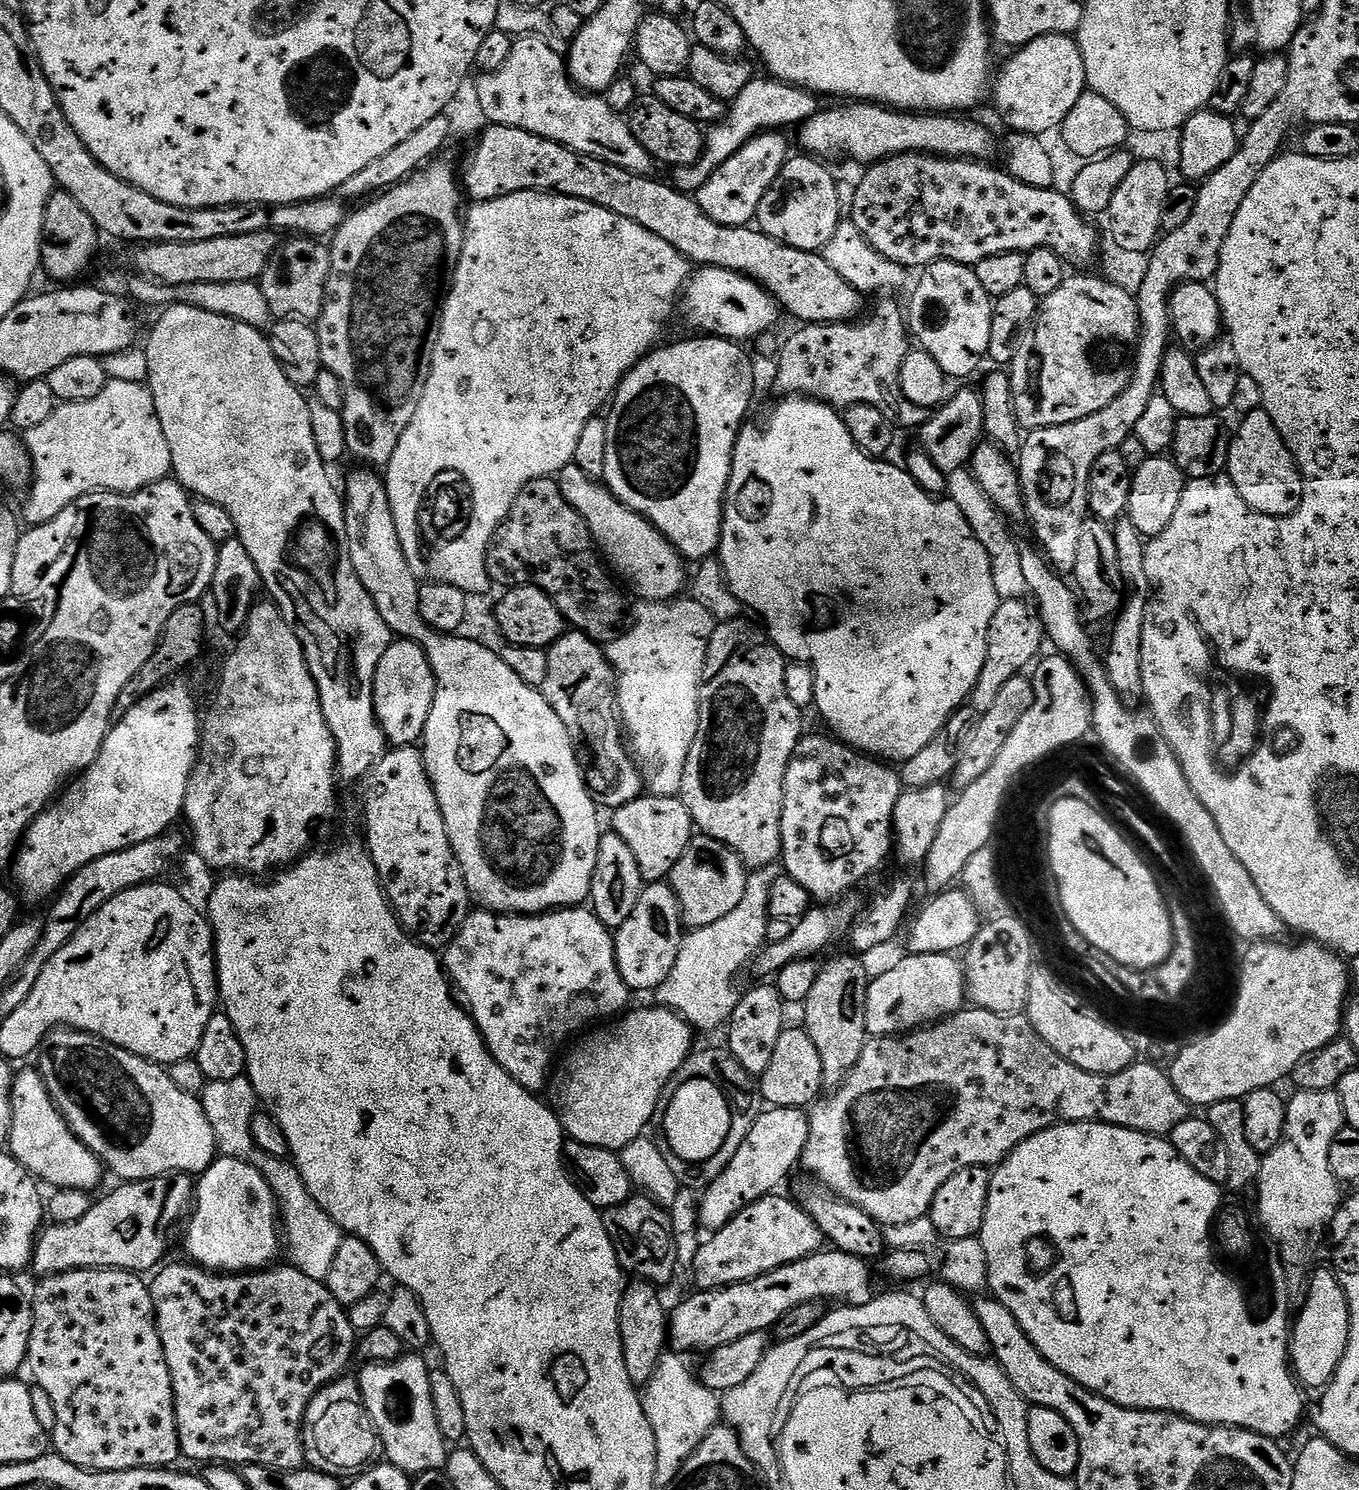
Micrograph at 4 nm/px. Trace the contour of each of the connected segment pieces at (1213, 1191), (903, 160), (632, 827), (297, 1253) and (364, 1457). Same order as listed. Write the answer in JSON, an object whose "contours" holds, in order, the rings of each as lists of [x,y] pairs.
{"contours":[[[[1057,1122],[1051,1128],[1047,1128],[1045,1132],[1034,1134],[1029,1140],[1021,1142],[1014,1151],[1002,1161],[1000,1165],[991,1173],[992,1181],[990,1182],[990,1190],[988,1191],[988,1201],[986,1202],[986,1214],[984,1221],[980,1227],[979,1240],[985,1247],[986,1262],[989,1263],[988,1272],[988,1288],[991,1295],[1002,1302],[1002,1306],[1006,1306],[1006,1310],[1010,1310],[1010,1314],[1014,1314],[1014,1318],[1018,1322],[1018,1326],[1022,1326],[1022,1330],[1030,1338],[1030,1342],[1034,1342],[1034,1346],[1052,1363],[1058,1370],[1062,1370],[1070,1378],[1074,1378],[1074,1382],[1078,1382],[1086,1390],[1090,1390],[1094,1394],[1098,1394],[1107,1400],[1113,1400],[1118,1406],[1123,1408],[1137,1408],[1140,1412],[1173,1412],[1175,1416],[1184,1416],[1187,1420],[1193,1420],[1199,1424],[1209,1426],[1219,1426],[1222,1428],[1245,1428],[1251,1432],[1257,1432],[1263,1436],[1273,1438],[1291,1437],[1297,1428],[1301,1427],[1303,1418],[1306,1416],[1306,1408],[1304,1412],[1304,1400],[1300,1397],[1302,1388],[1294,1379],[1293,1369],[1290,1367],[1290,1305],[1288,1296],[1280,1296],[1280,1308],[1276,1312],[1276,1316],[1272,1316],[1272,1320],[1268,1320],[1268,1324],[1263,1326],[1253,1326],[1248,1324],[1248,1316],[1244,1312],[1244,1304],[1240,1304],[1240,1292],[1238,1285],[1230,1282],[1229,1273],[1216,1269],[1214,1266],[1214,1258],[1210,1258],[1210,1246],[1208,1239],[1212,1236],[1212,1222],[1216,1219],[1221,1207],[1220,1192],[1221,1185],[1210,1182],[1210,1178],[1202,1178],[1202,1174],[1198,1174],[1198,1170],[1194,1170],[1194,1166],[1190,1166],[1190,1162],[1186,1162],[1186,1158],[1182,1158],[1182,1154],[1178,1154],[1178,1150],[1174,1150],[1171,1139],[1163,1136],[1148,1136],[1144,1132],[1135,1132],[1129,1128],[1119,1128],[1113,1124],[1097,1124],[1095,1122],[1085,1122],[1083,1124],[1065,1124]]],[[[919,152],[889,156],[871,165],[865,171],[868,173],[858,180],[850,222],[882,258],[905,270],[923,270],[937,260],[974,266],[982,262],[982,258],[994,258],[994,254],[1027,254],[1039,248],[1058,254],[1068,266],[1088,264],[1097,259],[1098,235],[1065,193],[1063,196],[1052,188],[1026,186],[1007,171],[1000,169],[999,172],[989,166],[986,162],[946,160],[942,156],[926,156]]],[[[641,794],[636,800],[626,802],[626,806],[615,809],[611,816],[611,831],[616,832],[618,838],[622,838],[622,842],[626,842],[626,846],[630,846],[630,851],[634,854],[635,861],[638,862],[638,870],[646,882],[667,881],[671,877],[678,858],[682,858],[682,854],[686,854],[690,842],[694,839],[692,815],[690,810],[686,810],[684,801],[679,796]]],[[[247,1075],[234,1078],[230,1082],[208,1082],[199,1097],[202,1110],[214,1130],[216,1147],[220,1156],[232,1156],[236,1160],[245,1160],[253,1164],[266,1178],[270,1190],[276,1195],[278,1220],[282,1225],[282,1244],[291,1267],[302,1270],[306,1278],[327,1281],[330,1266],[334,1263],[334,1254],[338,1254],[338,1246],[342,1239],[340,1227],[333,1222],[330,1214],[310,1198],[310,1190],[302,1182],[296,1165],[284,1158],[268,1156],[257,1148],[252,1137],[252,1118],[257,1115],[258,1101],[256,1091]]],[[[355,1379],[333,1380],[308,1403],[304,1415],[304,1458],[319,1472],[352,1472],[364,1470],[377,1459],[378,1437],[372,1419],[364,1409],[364,1399]]]]}

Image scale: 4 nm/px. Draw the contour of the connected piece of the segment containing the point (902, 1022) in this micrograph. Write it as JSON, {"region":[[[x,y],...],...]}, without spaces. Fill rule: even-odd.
{"region":[[[905,955],[905,960],[888,968],[868,986],[866,998],[866,1030],[869,1037],[898,1036],[911,1034],[925,1026],[931,1026],[966,1004],[964,970],[955,955],[914,956]]]}

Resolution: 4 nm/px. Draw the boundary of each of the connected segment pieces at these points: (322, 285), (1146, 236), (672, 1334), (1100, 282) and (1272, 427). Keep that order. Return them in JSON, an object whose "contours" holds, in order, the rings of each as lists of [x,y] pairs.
{"contours":[[[[288,238],[277,247],[268,259],[268,265],[258,281],[266,298],[269,313],[276,320],[302,320],[315,322],[324,309],[324,298],[328,287],[328,275],[332,263],[328,253],[329,245],[316,238]]],[[[1156,160],[1133,163],[1130,174],[1122,178],[1122,186],[1114,194],[1106,213],[1107,235],[1124,250],[1148,252],[1161,235],[1162,202],[1170,187],[1168,172]]],[[[821,1250],[741,1284],[693,1291],[693,1296],[686,1297],[676,1309],[671,1309],[668,1344],[671,1351],[679,1354],[711,1354],[718,1346],[734,1342],[734,1338],[775,1329],[777,1322],[790,1310],[794,1310],[794,1306],[802,1306],[806,1302],[840,1300],[836,1302],[844,1306],[866,1306],[878,1295],[872,1272],[868,1268],[871,1268],[869,1261],[857,1256],[835,1250]]],[[[1069,275],[1064,284],[1058,286],[1058,290],[1054,290],[1054,294],[1043,297],[1040,311],[1036,313],[1036,323],[1032,325],[1032,329],[1026,334],[1022,346],[1018,346],[1018,354],[1010,365],[1010,375],[1012,377],[1014,410],[1021,429],[1031,430],[1033,428],[1062,426],[1070,422],[1078,422],[1090,414],[1098,414],[1098,410],[1110,406],[1110,402],[1114,402],[1114,398],[1118,398],[1118,394],[1122,394],[1122,390],[1126,390],[1126,386],[1130,382],[1136,355],[1136,343],[1140,341],[1140,320],[1136,317],[1136,297],[1118,287],[1118,285],[1112,284],[1111,281],[1101,278],[1099,275],[1097,276]]],[[[1259,410],[1245,415],[1240,421],[1240,429],[1235,429],[1231,437],[1232,445],[1228,451],[1228,466],[1226,475],[1234,482],[1238,494],[1256,512],[1267,516],[1292,516],[1302,506],[1304,501],[1304,477],[1300,474],[1300,465],[1292,456],[1292,450],[1284,440],[1284,433],[1270,418],[1266,411]]]]}

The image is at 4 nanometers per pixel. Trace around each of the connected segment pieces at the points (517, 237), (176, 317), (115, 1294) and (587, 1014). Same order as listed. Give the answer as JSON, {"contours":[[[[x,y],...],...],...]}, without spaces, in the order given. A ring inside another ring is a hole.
{"contours":[[[[515,192],[515,193],[514,193],[514,194],[510,194],[510,195],[509,195],[509,196],[503,196],[503,197],[502,197],[502,198],[494,198],[494,199],[493,199],[493,200],[481,200],[481,201],[479,201],[479,202],[476,202],[476,203],[473,203],[473,204],[472,204],[472,205],[471,205],[471,207],[472,207],[472,209],[470,209],[470,210],[469,210],[469,212],[468,212],[468,209],[467,209],[467,212],[466,212],[466,219],[465,219],[465,221],[464,221],[464,241],[463,241],[463,242],[462,242],[462,246],[461,246],[461,247],[460,247],[460,257],[459,257],[459,258],[458,258],[458,262],[457,262],[457,263],[456,263],[456,266],[455,266],[455,269],[454,269],[454,271],[453,271],[453,273],[452,273],[452,275],[451,275],[451,277],[450,277],[450,283],[449,283],[449,284],[448,284],[448,285],[447,285],[447,288],[446,288],[446,295],[445,295],[445,296],[444,296],[444,297],[443,297],[443,300],[442,300],[442,311],[441,311],[441,314],[440,314],[440,318],[439,318],[439,321],[438,321],[438,331],[437,331],[437,333],[436,333],[436,335],[435,335],[435,337],[434,337],[434,343],[433,343],[433,346],[432,346],[432,362],[431,362],[431,364],[429,364],[429,366],[428,366],[428,377],[427,377],[427,378],[425,378],[425,379],[424,379],[424,389],[423,389],[423,390],[422,390],[422,394],[421,394],[421,395],[420,395],[420,401],[419,401],[419,402],[418,402],[418,410],[414,410],[414,418],[413,418],[413,419],[412,419],[412,424],[411,424],[411,425],[410,425],[410,426],[406,426],[406,430],[402,430],[402,438],[398,438],[398,446],[397,446],[397,448],[396,448],[396,449],[395,449],[395,450],[394,450],[394,458],[390,458],[390,462],[389,462],[389,463],[388,463],[388,467],[387,467],[387,469],[386,469],[386,475],[385,475],[385,476],[384,476],[384,477],[383,477],[383,482],[384,482],[384,486],[385,486],[385,488],[387,488],[387,489],[388,489],[388,502],[389,502],[389,504],[390,504],[390,510],[391,510],[391,511],[392,511],[392,517],[393,517],[393,518],[394,518],[394,522],[395,522],[395,523],[396,523],[396,529],[397,529],[397,530],[398,530],[398,538],[399,538],[399,539],[400,539],[400,545],[401,545],[401,546],[402,546],[402,550],[403,550],[403,551],[404,551],[404,553],[405,553],[405,554],[406,554],[406,562],[407,562],[407,563],[408,563],[408,565],[409,565],[409,566],[410,566],[410,570],[411,570],[411,571],[412,571],[412,572],[414,572],[414,573],[416,573],[416,575],[417,575],[417,577],[420,577],[420,578],[424,578],[424,577],[427,577],[427,579],[428,579],[428,580],[429,580],[429,581],[432,581],[432,582],[435,582],[435,583],[438,583],[438,584],[449,584],[449,585],[450,585],[450,586],[458,586],[458,590],[462,590],[462,591],[463,591],[463,592],[467,592],[467,593],[469,593],[469,594],[475,594],[475,592],[484,592],[484,591],[486,591],[486,590],[487,590],[487,588],[489,588],[489,589],[491,589],[491,588],[492,588],[492,587],[493,587],[493,582],[492,582],[492,580],[491,580],[491,578],[490,578],[490,577],[489,577],[489,576],[488,576],[488,571],[487,571],[487,570],[486,570],[486,558],[487,558],[487,557],[488,557],[488,547],[489,547],[489,546],[490,546],[490,542],[491,542],[491,541],[492,541],[492,536],[493,536],[493,535],[494,535],[494,534],[495,534],[495,533],[496,533],[496,531],[497,531],[497,530],[498,530],[498,526],[499,526],[499,525],[500,525],[500,524],[501,524],[501,522],[502,522],[502,521],[503,521],[503,520],[504,520],[504,519],[505,519],[505,518],[506,518],[506,514],[510,514],[510,506],[514,506],[514,498],[518,498],[518,494],[519,494],[519,493],[520,493],[520,491],[521,491],[521,490],[522,490],[522,486],[526,486],[526,482],[534,482],[534,481],[535,481],[535,480],[542,480],[542,479],[545,479],[545,478],[552,478],[552,477],[555,477],[555,476],[556,476],[556,475],[557,475],[557,474],[559,474],[559,472],[560,472],[560,471],[561,471],[561,470],[563,470],[563,468],[565,468],[565,466],[566,466],[566,465],[568,465],[568,464],[571,464],[571,463],[573,463],[573,461],[575,461],[575,459],[576,459],[576,451],[577,451],[577,450],[578,450],[578,437],[580,437],[580,435],[582,435],[582,429],[583,429],[583,427],[585,427],[585,426],[586,426],[586,422],[590,422],[590,418],[591,418],[591,417],[592,417],[592,416],[594,416],[594,415],[597,415],[597,413],[599,413],[599,412],[600,412],[600,411],[601,411],[601,409],[603,409],[603,408],[604,408],[604,407],[605,407],[605,405],[607,405],[607,404],[608,404],[608,403],[609,403],[609,401],[611,401],[611,399],[612,399],[612,397],[613,397],[613,395],[614,395],[614,393],[615,393],[615,391],[616,391],[616,389],[617,389],[617,388],[619,388],[619,387],[620,387],[620,382],[621,382],[621,380],[623,380],[623,379],[624,379],[624,377],[625,377],[625,376],[627,376],[627,375],[628,375],[628,373],[629,373],[629,372],[631,372],[631,371],[632,371],[632,367],[634,367],[634,365],[635,365],[635,364],[637,364],[637,362],[639,362],[639,361],[640,361],[640,359],[642,359],[642,358],[643,358],[643,357],[645,357],[645,356],[647,356],[647,355],[648,355],[648,353],[649,353],[649,352],[651,352],[651,351],[653,351],[653,349],[655,349],[655,348],[656,348],[656,347],[657,347],[657,344],[658,344],[658,341],[656,341],[656,339],[658,339],[658,338],[659,338],[659,336],[660,336],[660,335],[662,335],[662,334],[663,334],[663,332],[664,332],[664,323],[666,323],[666,322],[667,322],[667,320],[668,320],[668,319],[670,319],[670,318],[671,318],[671,316],[672,316],[672,299],[674,299],[674,298],[675,298],[675,296],[677,296],[677,297],[679,297],[679,296],[680,296],[680,295],[681,295],[681,293],[683,293],[683,290],[684,290],[684,285],[685,285],[685,283],[686,283],[686,281],[687,281],[687,280],[688,280],[688,279],[689,279],[689,276],[690,276],[690,264],[689,264],[689,261],[687,261],[687,260],[685,260],[685,258],[684,258],[684,256],[683,256],[683,254],[682,254],[682,253],[680,253],[680,252],[679,252],[679,251],[678,251],[678,250],[674,250],[674,246],[670,246],[670,244],[669,244],[669,243],[668,243],[668,242],[662,242],[662,238],[658,238],[658,234],[650,234],[650,230],[646,230],[646,229],[645,229],[645,228],[643,228],[643,227],[642,227],[642,226],[638,226],[638,222],[630,222],[630,218],[622,218],[622,217],[621,217],[621,216],[619,216],[619,215],[618,215],[618,214],[614,214],[614,213],[613,213],[613,212],[611,212],[611,211],[610,211],[610,210],[602,210],[602,206],[594,206],[594,205],[593,205],[593,204],[591,204],[591,203],[590,203],[590,202],[582,202],[582,201],[581,201],[581,200],[579,200],[579,199],[578,199],[578,198],[566,198],[566,197],[565,197],[565,196],[553,196],[553,195],[552,195],[552,193],[551,193],[551,192]],[[447,472],[453,472],[453,474],[454,474],[454,475],[456,475],[456,476],[461,476],[461,478],[462,478],[462,479],[464,479],[464,484],[465,484],[465,486],[466,486],[466,487],[468,487],[468,500],[469,500],[469,502],[470,502],[470,503],[472,503],[472,513],[470,513],[470,514],[469,514],[469,516],[468,516],[468,517],[466,517],[466,518],[465,518],[465,520],[464,520],[464,525],[462,525],[462,526],[461,526],[461,528],[460,528],[460,533],[458,533],[458,534],[457,534],[457,536],[456,536],[456,537],[454,537],[454,538],[453,538],[453,540],[444,540],[444,541],[442,541],[442,542],[441,542],[441,544],[440,544],[440,545],[438,545],[438,546],[437,546],[437,548],[436,548],[436,549],[434,549],[434,550],[433,550],[433,552],[428,552],[428,553],[426,553],[426,554],[425,554],[425,556],[424,556],[424,560],[425,560],[425,562],[426,562],[426,563],[428,563],[428,565],[424,565],[424,560],[423,560],[423,558],[422,558],[422,557],[420,557],[420,551],[422,551],[422,550],[423,550],[423,548],[424,548],[424,544],[423,544],[423,542],[422,542],[422,541],[420,541],[420,532],[428,532],[428,531],[430,531],[430,530],[431,530],[431,528],[432,528],[432,523],[434,523],[434,522],[435,522],[435,520],[440,520],[440,519],[442,519],[442,518],[443,518],[443,516],[448,516],[448,515],[450,515],[450,514],[451,514],[451,512],[452,512],[452,508],[451,508],[451,506],[450,506],[450,505],[448,505],[448,504],[447,504],[447,502],[446,502],[446,501],[444,501],[444,500],[443,500],[443,498],[442,498],[442,497],[440,497],[440,492],[439,492],[439,490],[438,490],[438,489],[436,489],[436,488],[435,488],[435,486],[434,486],[434,485],[432,485],[432,483],[434,483],[434,482],[435,482],[435,480],[436,480],[436,479],[438,479],[438,478],[439,478],[439,476],[444,476],[444,475],[446,475],[446,474],[447,474]]],[[[173,303],[165,307],[164,312],[156,320],[152,333],[148,336],[146,351],[148,354],[148,388],[154,398],[154,410],[158,414],[158,422],[162,422],[162,434],[166,434],[166,446],[170,446],[170,458],[172,459],[172,476],[176,483],[184,487],[184,491],[193,497],[210,502],[218,502],[222,510],[230,513],[234,518],[236,536],[246,546],[250,558],[254,558],[254,566],[260,575],[260,583],[263,591],[269,592],[271,603],[280,609],[280,615],[294,630],[298,642],[304,647],[304,660],[308,664],[310,674],[316,683],[318,698],[320,699],[320,713],[324,715],[326,726],[336,743],[336,766],[341,781],[363,781],[373,764],[384,755],[386,741],[384,731],[376,720],[376,707],[374,706],[374,678],[378,662],[382,662],[382,654],[394,642],[391,630],[382,622],[382,614],[374,606],[374,598],[366,594],[366,586],[354,574],[354,566],[350,562],[348,553],[348,539],[346,538],[346,518],[344,517],[344,501],[341,493],[332,485],[328,477],[329,469],[324,459],[317,452],[314,442],[313,430],[310,426],[310,414],[312,409],[309,401],[304,401],[305,393],[296,388],[286,378],[282,366],[274,358],[272,347],[268,345],[268,337],[261,329],[250,326],[241,320],[235,320],[229,316],[210,314],[210,310],[195,308],[189,304]]],[[[73,1268],[71,1272],[58,1272],[55,1276],[45,1276],[39,1281],[40,1285],[36,1288],[36,1296],[31,1297],[32,1301],[32,1333],[30,1334],[30,1346],[28,1347],[28,1363],[27,1371],[32,1371],[35,1387],[46,1390],[46,1394],[50,1394],[50,1402],[54,1402],[54,1414],[56,1421],[54,1422],[54,1430],[50,1433],[50,1444],[54,1449],[55,1455],[61,1456],[66,1462],[70,1462],[74,1466],[78,1466],[87,1472],[129,1472],[130,1470],[138,1470],[139,1468],[168,1468],[175,1460],[181,1459],[180,1443],[177,1440],[176,1415],[173,1412],[173,1390],[170,1382],[170,1372],[166,1366],[166,1356],[162,1350],[162,1344],[158,1338],[156,1330],[156,1313],[152,1306],[152,1294],[147,1283],[144,1284],[139,1275],[134,1272],[123,1272],[117,1268]]],[[[577,906],[575,908],[558,908],[551,912],[541,912],[534,916],[518,916],[515,914],[501,914],[498,912],[489,912],[487,910],[472,910],[468,916],[461,922],[460,927],[456,929],[456,935],[448,941],[442,952],[442,964],[454,985],[455,991],[462,997],[467,1011],[476,1023],[476,1028],[480,1032],[484,1045],[487,1046],[488,1052],[528,1092],[537,1094],[543,1093],[543,1088],[550,1080],[550,1073],[553,1071],[554,1063],[552,1059],[556,1056],[556,1051],[571,1038],[572,1032],[583,1033],[587,1024],[592,1024],[595,1020],[607,1021],[617,1014],[623,1013],[629,1007],[628,999],[630,993],[626,982],[622,982],[622,974],[618,974],[616,965],[616,942],[613,933],[607,926],[598,919],[587,907]]]]}

